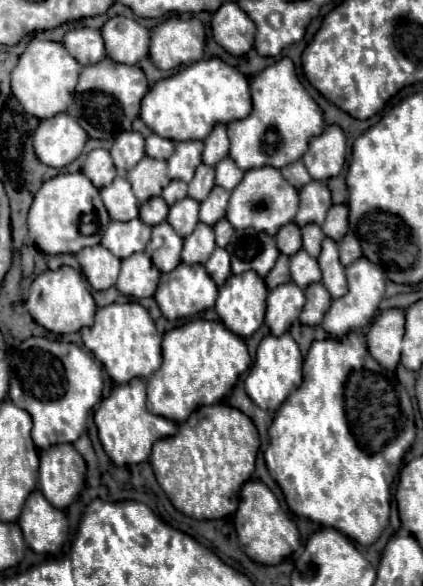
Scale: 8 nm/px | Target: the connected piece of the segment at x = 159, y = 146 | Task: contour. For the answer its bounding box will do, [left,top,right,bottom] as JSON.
[147,133,175,161]

